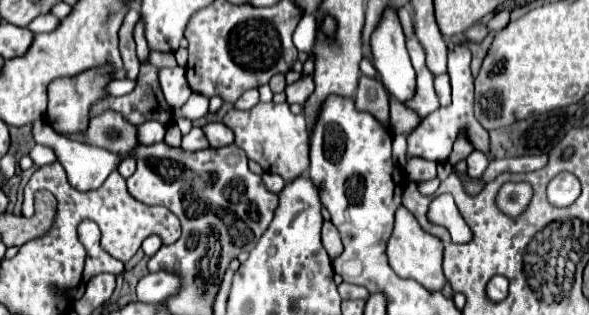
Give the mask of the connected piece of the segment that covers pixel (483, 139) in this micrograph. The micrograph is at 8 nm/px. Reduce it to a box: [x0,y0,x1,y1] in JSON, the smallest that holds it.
[406,46,492,162]

